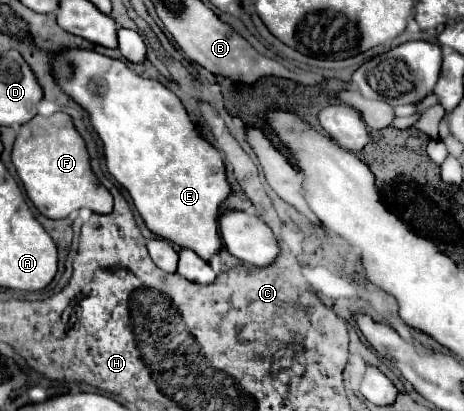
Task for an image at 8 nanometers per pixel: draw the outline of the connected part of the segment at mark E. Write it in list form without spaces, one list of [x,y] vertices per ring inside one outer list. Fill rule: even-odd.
[[[65,47],[61,51],[55,51],[51,55],[51,73],[55,77],[55,83],[89,113],[89,121],[103,141],[105,165],[109,173],[129,191],[135,209],[143,217],[145,225],[157,237],[187,247],[201,259],[209,261],[211,255],[221,249],[217,215],[221,203],[231,193],[231,187],[225,177],[221,153],[197,133],[179,97],[159,81],[139,77],[123,61],[109,59],[89,49]]]

